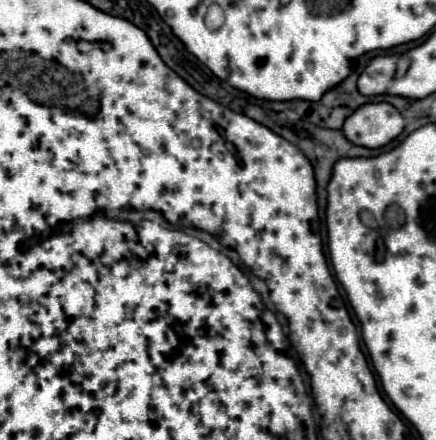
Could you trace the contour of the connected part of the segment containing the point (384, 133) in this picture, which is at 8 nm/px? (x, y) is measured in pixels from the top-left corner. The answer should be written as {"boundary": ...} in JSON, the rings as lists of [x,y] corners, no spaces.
{"boundary":[[[365,103],[353,111],[343,123],[345,137],[369,149],[377,149],[393,141],[405,127],[403,115],[389,103]]]}

